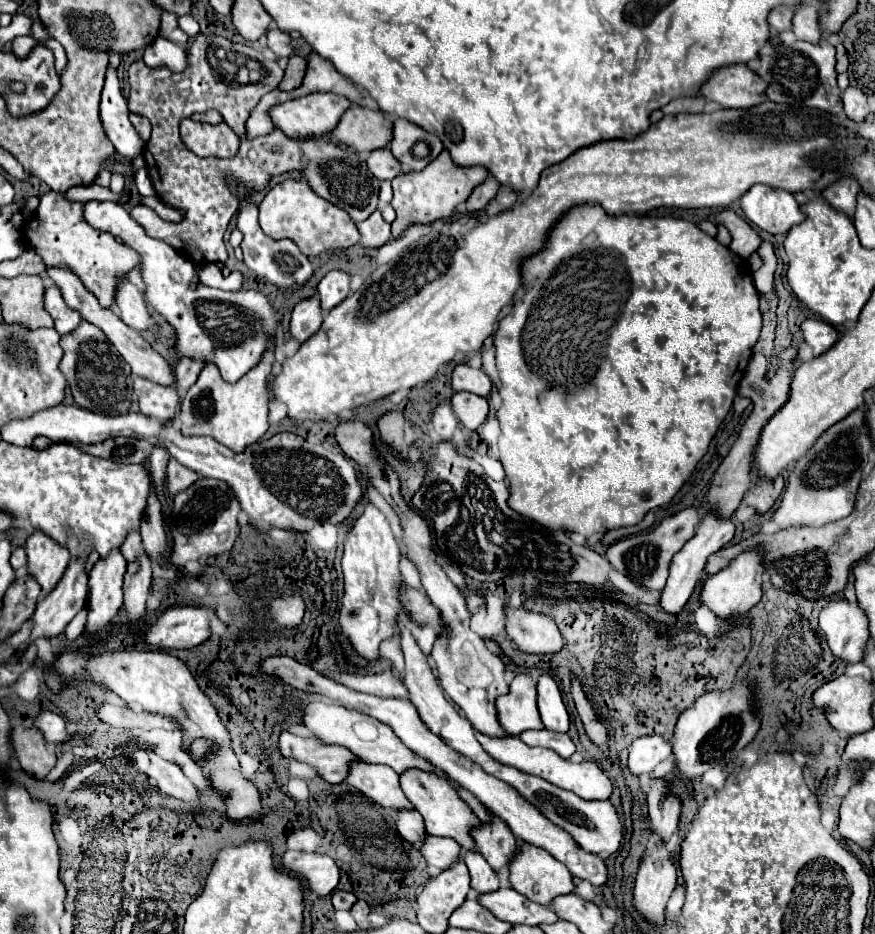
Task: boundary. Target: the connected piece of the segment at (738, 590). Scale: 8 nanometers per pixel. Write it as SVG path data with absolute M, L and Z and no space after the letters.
M749 548L743 550L727 568L723 568L719 574L709 576L705 580L701 602L707 604L719 618L729 618L735 614L749 612L759 600L761 600L761 584L763 584L763 550L761 548Z

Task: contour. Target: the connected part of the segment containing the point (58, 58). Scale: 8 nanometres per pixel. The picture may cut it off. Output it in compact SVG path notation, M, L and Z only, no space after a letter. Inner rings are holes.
M52 38L43 43L52 50L55 57L55 69L58 73L61 73L67 64L67 57L63 46Z

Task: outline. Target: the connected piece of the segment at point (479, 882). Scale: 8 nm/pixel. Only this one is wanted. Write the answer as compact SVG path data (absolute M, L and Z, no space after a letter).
M465 852L463 860L469 868L471 888L477 894L489 894L489 892L495 892L499 888L499 876L487 864L487 860L483 860L483 856L479 856L479 852Z

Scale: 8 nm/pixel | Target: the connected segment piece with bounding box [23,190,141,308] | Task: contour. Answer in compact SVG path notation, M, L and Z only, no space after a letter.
M53 190L39 198L39 208L31 218L31 224L27 222L23 238L25 244L31 246L47 266L55 266L61 262L67 264L83 280L83 284L99 298L99 304L103 308L111 308L115 304L119 280L125 278L131 270L141 268L141 256L133 248L121 244L107 232L91 228L85 222L83 202L67 200L65 194Z

